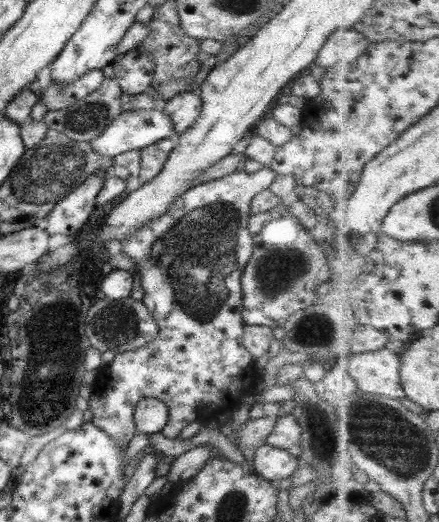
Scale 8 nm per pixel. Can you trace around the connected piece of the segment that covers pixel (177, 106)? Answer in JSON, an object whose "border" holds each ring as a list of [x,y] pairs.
{"border":[[[184,91],[161,103],[159,107],[170,121],[173,132],[176,135],[181,135],[196,122],[200,105],[198,94]]]}

